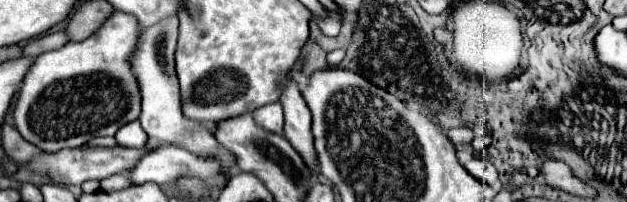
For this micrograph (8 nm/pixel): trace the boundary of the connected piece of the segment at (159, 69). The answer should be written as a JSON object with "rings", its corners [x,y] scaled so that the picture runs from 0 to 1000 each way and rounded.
{"rings":[[[270,84],[270,104],[257,104],[257,124],[244,124],[244,144],[225,144],[219,233],[206,282],[212,371],[219,381],[219,411],[225,441],[222,599],[231,658],[250,688],[254,708],[305,738],[305,757],[321,757],[321,777],[352,777],[352,797],[359,797],[359,886],[356,886],[356,916],[359,916],[362,886],[372,866],[378,777],[372,777],[365,738],[352,728],[340,678],[340,658],[333,658],[333,639],[324,609],[301,599],[289,559],[289,450],[285,450],[279,292],[276,292],[279,223],[282,223],[282,134],[285,134],[282,84]]]}

